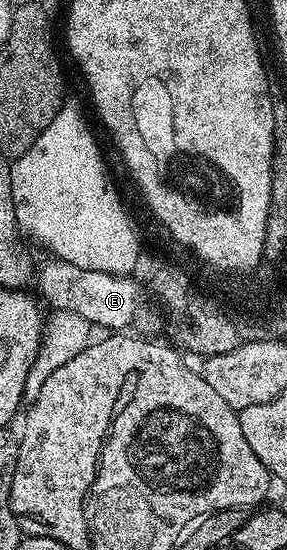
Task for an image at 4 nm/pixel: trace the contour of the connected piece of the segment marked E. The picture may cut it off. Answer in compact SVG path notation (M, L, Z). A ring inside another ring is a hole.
M50 259L50 260L51 261L47 261L44 263L43 270L41 270L40 273L38 270L37 281L39 277L39 293L40 294L38 293L38 296L42 298L44 302L46 302L45 300L47 300L48 303L51 304L50 308L52 310L60 309L61 311L73 311L73 315L81 315L83 316L83 318L89 319L89 323L91 324L91 326L99 328L99 325L100 325L101 328L107 329L103 331L130 330L127 328L129 328L130 325L133 324L134 321L137 320L138 317L141 316L142 313L146 311L148 294L145 292L145 289L144 289L145 294L143 294L143 289L141 286L138 285L137 282L134 281L136 279L134 276L128 275L126 277L114 277L113 275L109 275L108 273L102 273L101 271L89 271L88 269L82 269L81 267L77 267L76 265L74 265L73 263L69 263L68 261L61 261L58 259Z

